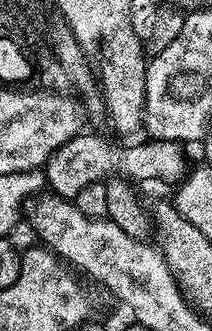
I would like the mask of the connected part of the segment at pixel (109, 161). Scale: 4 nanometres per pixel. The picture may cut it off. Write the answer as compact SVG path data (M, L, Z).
M81 133L66 141L66 145L56 150L44 164L42 170L51 194L75 200L76 195L82 193L82 189L95 183L104 183L109 177L129 181L161 179L164 183L176 185L189 170L190 162L188 163L187 157L184 156L185 148L174 141L149 138L148 143L140 141L135 145L118 147L100 135L88 134Z

